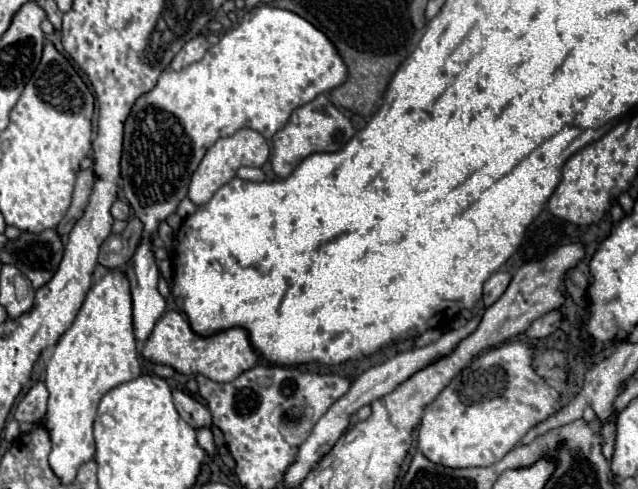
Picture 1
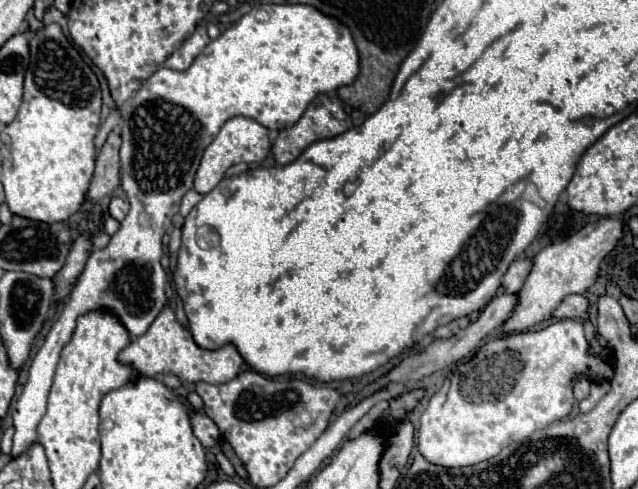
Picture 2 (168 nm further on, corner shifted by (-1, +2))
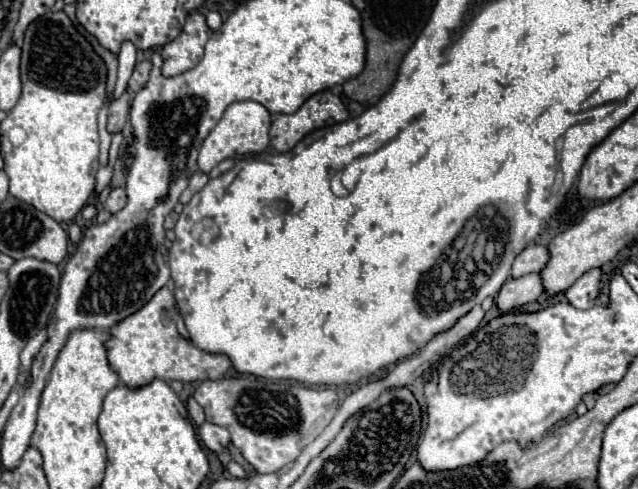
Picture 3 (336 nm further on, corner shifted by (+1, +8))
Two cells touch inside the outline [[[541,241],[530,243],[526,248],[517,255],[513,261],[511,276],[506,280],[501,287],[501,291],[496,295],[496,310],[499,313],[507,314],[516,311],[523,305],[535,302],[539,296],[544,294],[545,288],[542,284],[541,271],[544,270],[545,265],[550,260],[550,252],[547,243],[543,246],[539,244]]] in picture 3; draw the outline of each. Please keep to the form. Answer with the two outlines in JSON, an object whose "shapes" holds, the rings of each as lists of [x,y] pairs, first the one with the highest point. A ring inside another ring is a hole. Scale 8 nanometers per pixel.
{"shapes":[[[[541,241],[530,243],[526,248],[517,255],[513,261],[511,276],[519,278],[532,274],[532,272],[541,272],[544,270],[545,265],[550,260],[550,252],[547,243],[543,246],[539,244]]],[[[532,272],[519,278],[510,276],[495,297],[495,308],[503,314],[514,312],[523,305],[535,302],[544,294],[544,290],[540,272]]]]}

